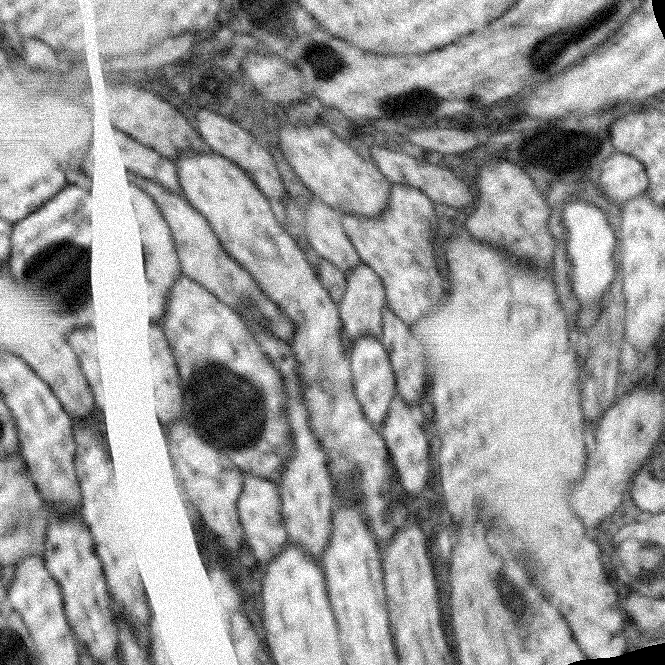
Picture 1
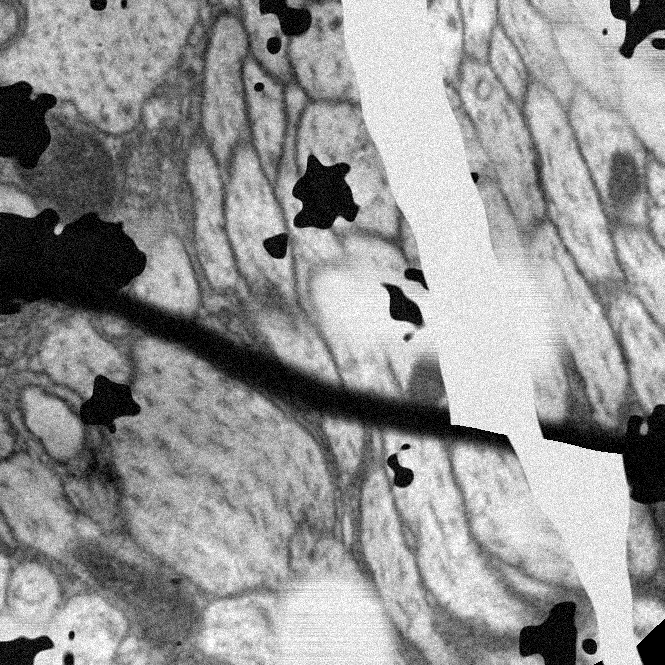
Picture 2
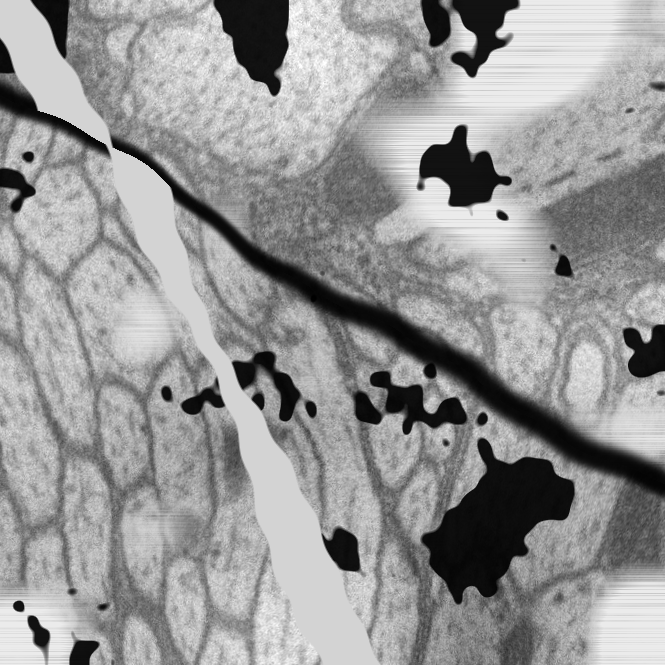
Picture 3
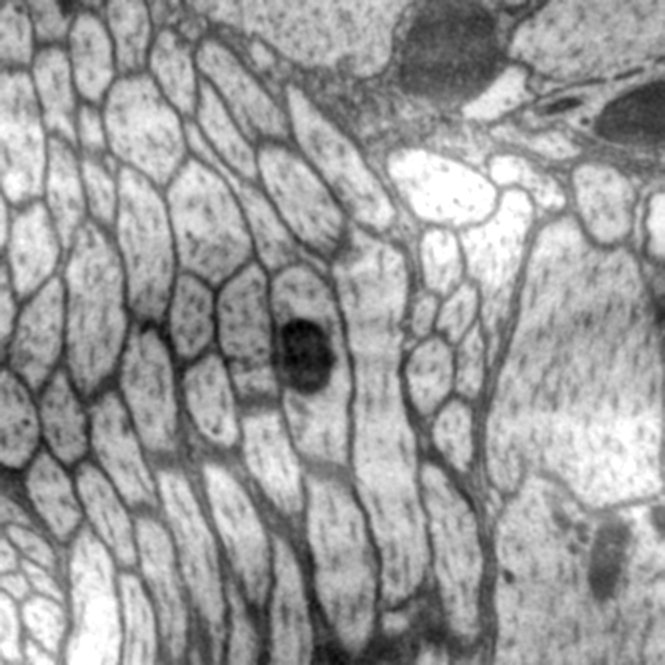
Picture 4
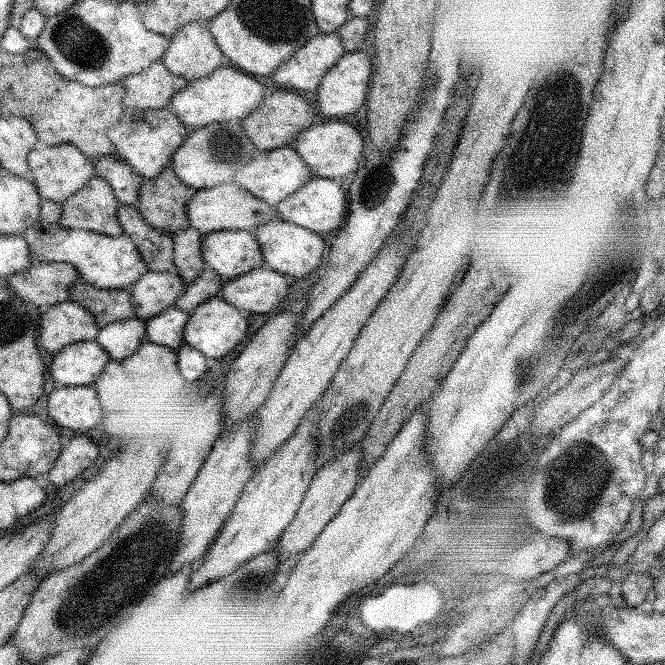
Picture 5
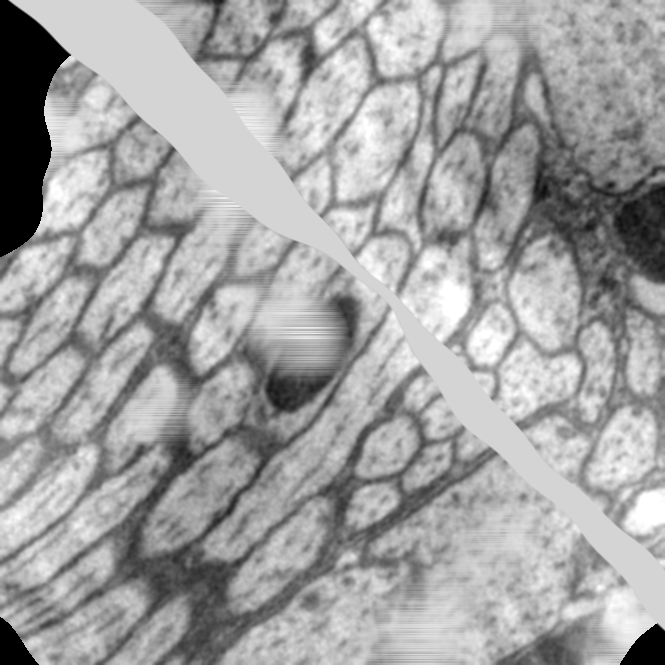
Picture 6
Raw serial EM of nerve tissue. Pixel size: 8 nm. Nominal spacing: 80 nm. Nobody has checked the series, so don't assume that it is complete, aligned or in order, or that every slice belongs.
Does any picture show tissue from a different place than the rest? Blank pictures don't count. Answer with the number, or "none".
5

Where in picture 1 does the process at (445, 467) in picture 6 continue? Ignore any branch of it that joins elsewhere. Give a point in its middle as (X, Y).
(406, 354)

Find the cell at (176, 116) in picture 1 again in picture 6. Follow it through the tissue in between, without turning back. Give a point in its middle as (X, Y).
(502, 55)

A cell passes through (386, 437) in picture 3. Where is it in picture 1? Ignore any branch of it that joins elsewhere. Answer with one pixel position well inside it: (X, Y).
(373, 378)

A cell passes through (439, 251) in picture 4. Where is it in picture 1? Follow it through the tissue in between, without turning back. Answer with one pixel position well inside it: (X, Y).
(328, 237)

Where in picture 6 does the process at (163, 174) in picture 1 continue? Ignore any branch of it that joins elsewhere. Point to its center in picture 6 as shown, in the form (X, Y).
(453, 96)

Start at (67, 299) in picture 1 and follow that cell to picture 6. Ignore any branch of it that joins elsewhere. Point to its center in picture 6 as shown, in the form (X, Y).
(367, 157)

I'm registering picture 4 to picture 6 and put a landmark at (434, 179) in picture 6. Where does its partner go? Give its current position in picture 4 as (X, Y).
(271, 187)

